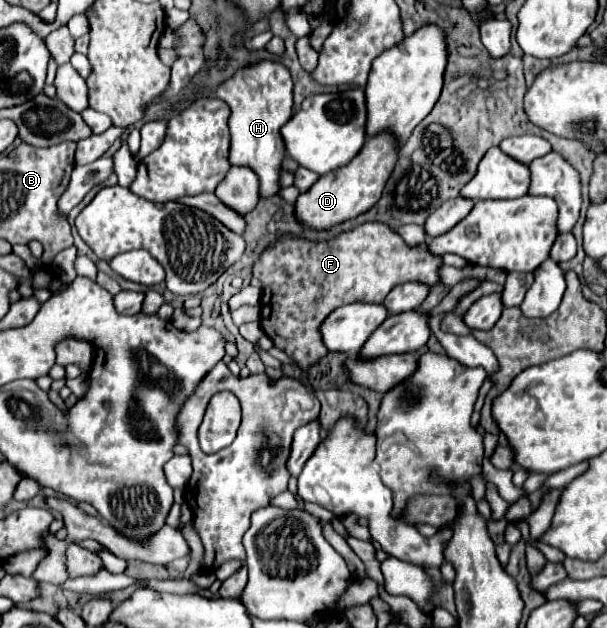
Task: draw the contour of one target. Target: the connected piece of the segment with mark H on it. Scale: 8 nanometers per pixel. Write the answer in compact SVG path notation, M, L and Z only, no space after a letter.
M263 60L251 68L237 70L231 80L219 86L217 96L231 108L231 166L251 168L259 176L259 198L271 198L281 190L281 164L285 158L285 142L281 138L281 126L293 116L293 82L283 64Z

